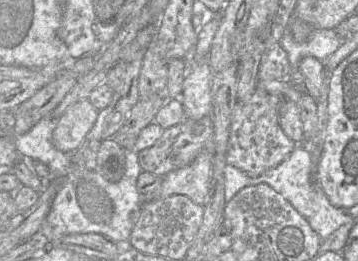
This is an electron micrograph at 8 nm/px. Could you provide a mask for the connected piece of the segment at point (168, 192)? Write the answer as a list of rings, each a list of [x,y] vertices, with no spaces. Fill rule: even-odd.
[[[203,151],[189,165],[164,175],[153,198],[183,194],[204,207],[210,198],[213,171],[213,151]]]

